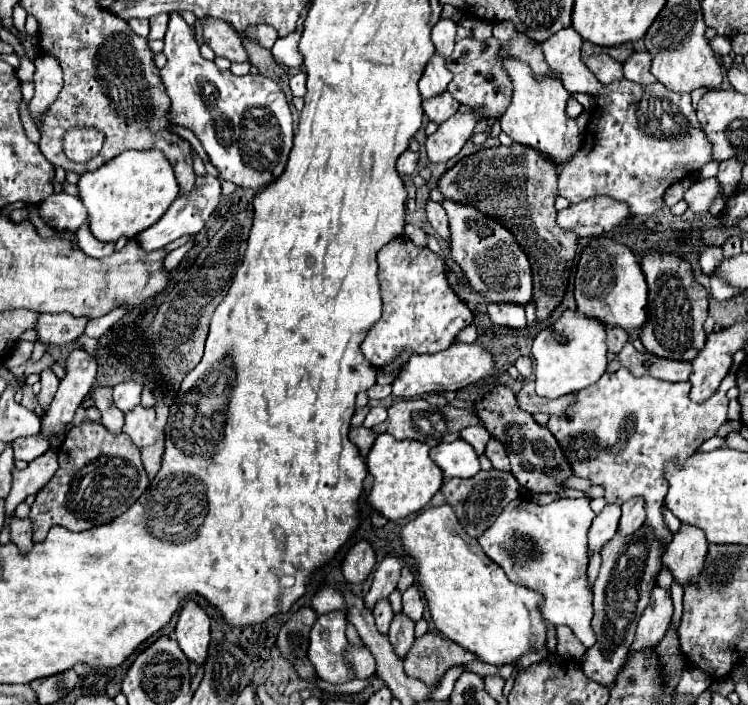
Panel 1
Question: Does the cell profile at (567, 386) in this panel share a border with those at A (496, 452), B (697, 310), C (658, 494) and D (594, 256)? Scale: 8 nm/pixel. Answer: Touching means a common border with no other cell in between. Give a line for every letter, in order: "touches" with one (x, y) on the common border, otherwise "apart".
A: apart
B: apart
C: touches (593, 382)
D: touches (592, 317)

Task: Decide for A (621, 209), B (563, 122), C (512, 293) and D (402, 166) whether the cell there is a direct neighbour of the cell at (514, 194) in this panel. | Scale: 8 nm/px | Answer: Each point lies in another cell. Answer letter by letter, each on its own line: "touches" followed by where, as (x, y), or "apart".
A: touches (564, 227)
B: touches (539, 151)
C: touches (508, 230)
D: apart

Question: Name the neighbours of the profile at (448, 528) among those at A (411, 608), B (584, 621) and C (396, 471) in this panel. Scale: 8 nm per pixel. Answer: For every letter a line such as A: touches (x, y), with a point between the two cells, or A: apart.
A: touches (422, 594)
B: touches (510, 579)
C: touches (417, 512)

